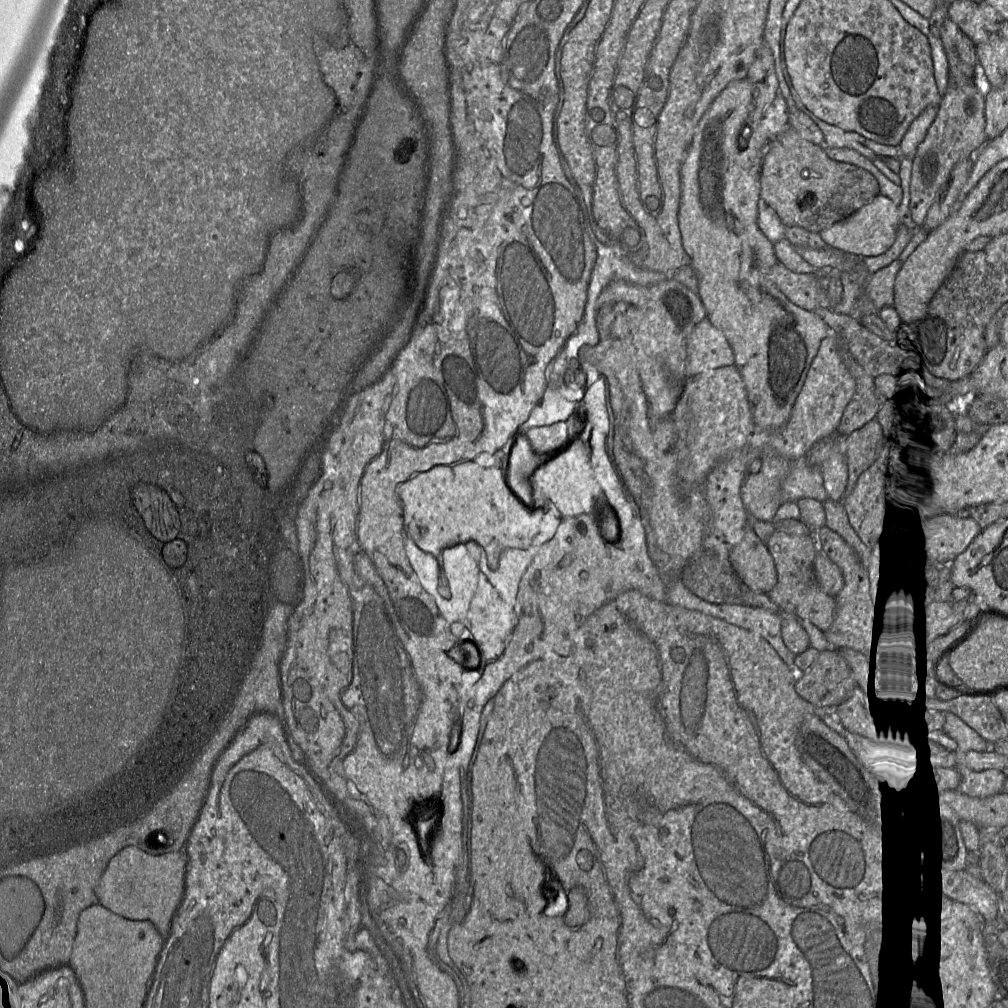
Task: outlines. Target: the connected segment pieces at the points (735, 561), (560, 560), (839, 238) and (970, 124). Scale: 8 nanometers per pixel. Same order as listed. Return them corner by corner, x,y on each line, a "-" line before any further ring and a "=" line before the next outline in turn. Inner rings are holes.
748,525
743,539
730,552
730,563
752,591
767,594
777,583
777,570
766,543
=
599,379
586,391
582,400
578,403
577,409
575,410
575,412
567,419
566,425
567,425
569,437
570,437
570,422
578,422
578,426
583,426
582,432
580,433
579,437
583,441
583,443
588,451
595,478
598,481
598,483
601,487
601,490
603,492
603,500
602,500
603,505
599,509
600,512
596,511
595,513
588,513
588,514
582,514
582,515
574,516
574,517
564,518
560,522
554,536
549,541
547,541
545,544
543,544
541,546
541,548
537,551
537,553
534,556
534,558
532,559
530,565
528,566
525,573
523,574
520,584
519,584
519,590
518,590
516,602
514,605
515,626
514,626
514,629
512,631
512,634
510,636
510,639
508,641
508,644
506,646
504,653
498,659
488,663
486,665
486,667
475,667
475,668
469,669
469,668
464,668
463,665
460,663
459,666
456,665
456,668
452,668
453,675
455,675
455,671
461,671
461,679
463,682
462,688
464,688
464,690
465,690
466,708
468,708
468,709
471,708
471,706
469,705
470,702
474,705
474,707
484,708
484,706
487,704
487,702
489,700
491,700
492,698
494,698
494,696
497,694
497,692
500,690
500,688
503,686
503,684
507,680
509,680
515,673
517,673
519,670
524,668
530,662
533,662
536,660
564,659
564,658
568,657
572,653
572,650
573,650
575,634
577,632
577,630
579,629
579,627
585,622
585,620
591,614
593,614
597,609
599,609
606,603
614,600
617,596
619,596
621,593
623,593
627,590
637,590
649,598
652,598
652,599
655,599
658,601
666,601
672,605
676,605
676,606
686,608
689,610
695,610
695,611
701,612
705,615
724,620
727,623
730,623
730,624
740,627
742,629
751,631
751,632
759,635
763,639
765,639
771,645
771,647
776,651
778,656
786,663
786,665
793,670
793,672
798,673
799,675
803,676
803,673
794,664
795,656
793,655
793,653
791,653
787,649
787,647
785,646
785,644
783,642
781,616
779,614
774,614
774,613
771,613
771,612
761,609
761,608
753,608
753,607
748,607
748,606
730,605
730,604
712,604
712,603
706,602
704,600
702,600
701,598
697,597
696,595
694,595
693,593
691,593
684,586
682,580
678,580
670,586
666,586
663,583
656,566
654,565
653,561
651,560
651,558
649,556
648,549
647,549
646,536
644,533
645,529
644,529
642,521
638,515
638,511
636,510
635,505
632,503
632,495
626,489
625,484
623,483
623,481
620,477
620,474
617,472
614,464
612,463
612,460
606,450
606,447
605,447
604,437
606,434
609,434
609,419
608,419
608,417
609,417
610,423
611,423
611,434
613,434
614,418
613,418
611,403
609,400
607,384
603,379
-
603,511
609,511
610,513
612,513
613,520
615,520
617,522
617,532
615,534
616,538
614,536
614,540
615,540
614,542
609,537
608,537
608,539
606,539
604,537
604,535
601,533
600,525
599,525
599,513
601,513
=
876,195
854,213
822,230
819,235
829,246
859,257
874,257
887,251
893,244
898,227
899,208
888,197
=
949,71
949,81
948,81
948,86
945,91
945,93
942,95
942,99
937,106
937,115
929,127
924,139
922,142
918,145
917,150
913,158
911,159
911,180
910,180
910,204
909,204
909,210
911,213
912,220
915,224
916,227
922,227
927,213
934,202
938,191
941,189
941,187
945,184
946,180
949,177
949,174
951,170
954,168
954,166
963,158
966,157
973,157
975,160
975,155
979,150
985,145
986,143
986,134
985,134
985,94
986,94
986,86
981,83
982,79
979,77
978,83
973,83
973,84
958,84
954,81
954,79
950,75

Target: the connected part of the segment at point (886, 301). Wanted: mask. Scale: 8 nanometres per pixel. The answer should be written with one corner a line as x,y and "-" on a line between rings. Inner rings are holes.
895,260
890,265
869,275
864,293
873,302
876,313
893,307
895,278
904,262

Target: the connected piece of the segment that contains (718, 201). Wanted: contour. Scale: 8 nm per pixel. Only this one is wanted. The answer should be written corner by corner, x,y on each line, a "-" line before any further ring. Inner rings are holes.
747,78
730,82
713,100
707,111
701,117
685,159
681,165
681,197
678,221
682,237
682,244
689,257
690,264
698,279
697,294
707,311
707,318
727,339
735,357
735,366
739,371
747,393
751,414
756,426
762,430
776,430
788,420
795,401
803,387
806,376
816,356
822,341
829,335
829,330
821,318
815,313
806,311
791,303
777,288
772,280
772,270
778,262
774,245
765,237
757,224
758,202
760,200
760,167
758,162
750,159
742,149
742,137
746,123
752,109
752,87

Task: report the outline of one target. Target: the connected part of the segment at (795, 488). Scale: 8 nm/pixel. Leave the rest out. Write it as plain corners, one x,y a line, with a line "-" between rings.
797,460
782,483
781,503
797,502
802,498
824,503
828,496
821,470
808,465
806,460

